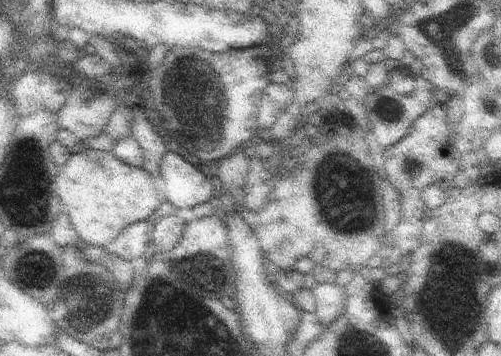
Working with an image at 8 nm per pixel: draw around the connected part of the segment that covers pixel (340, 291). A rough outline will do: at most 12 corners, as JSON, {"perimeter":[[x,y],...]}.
{"perimeter":[[314,283],[316,315],[328,329],[344,313],[344,287]]}

